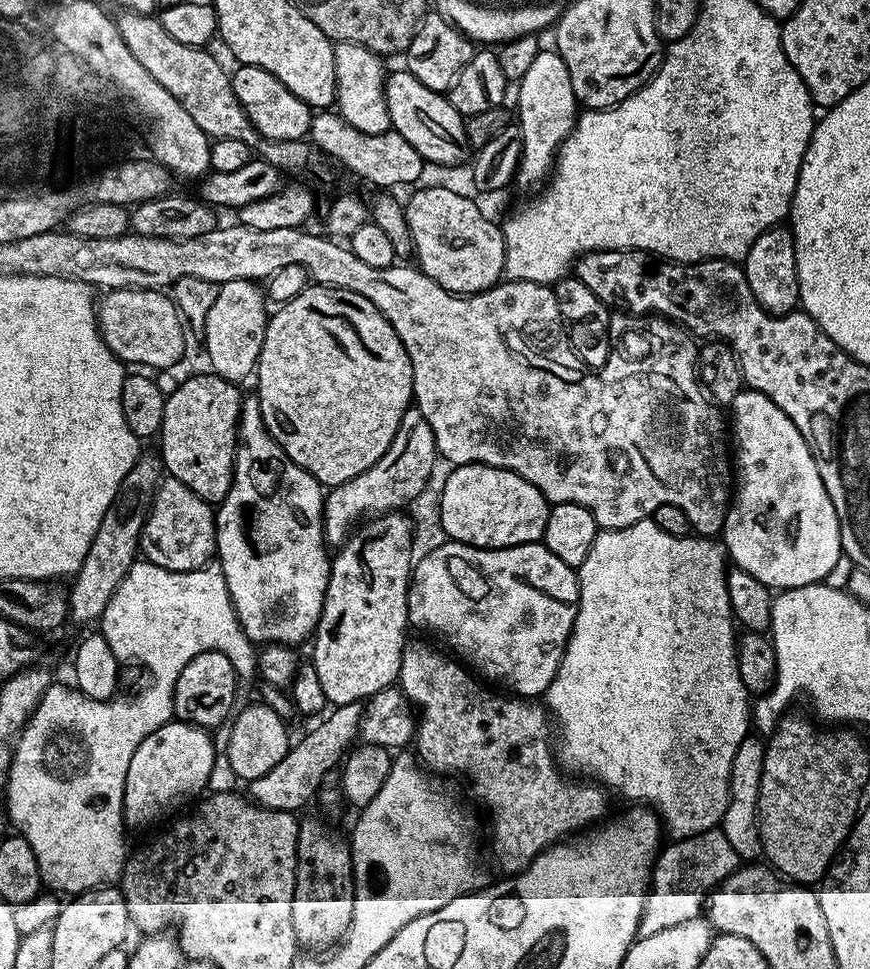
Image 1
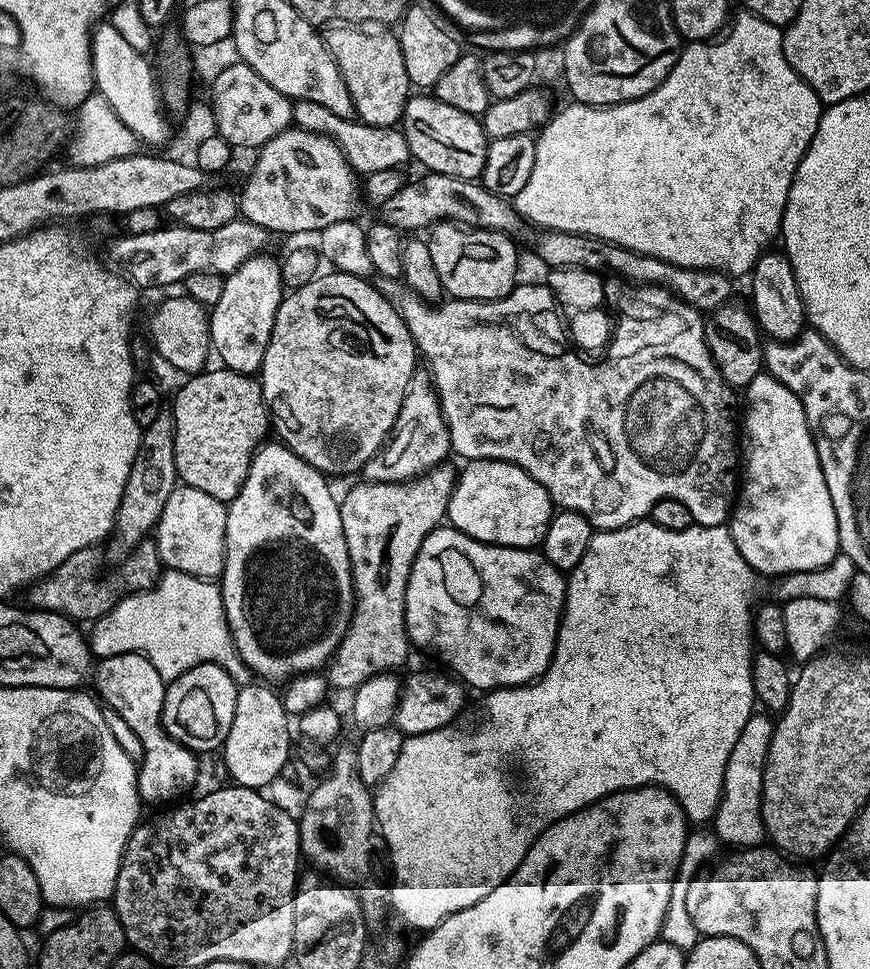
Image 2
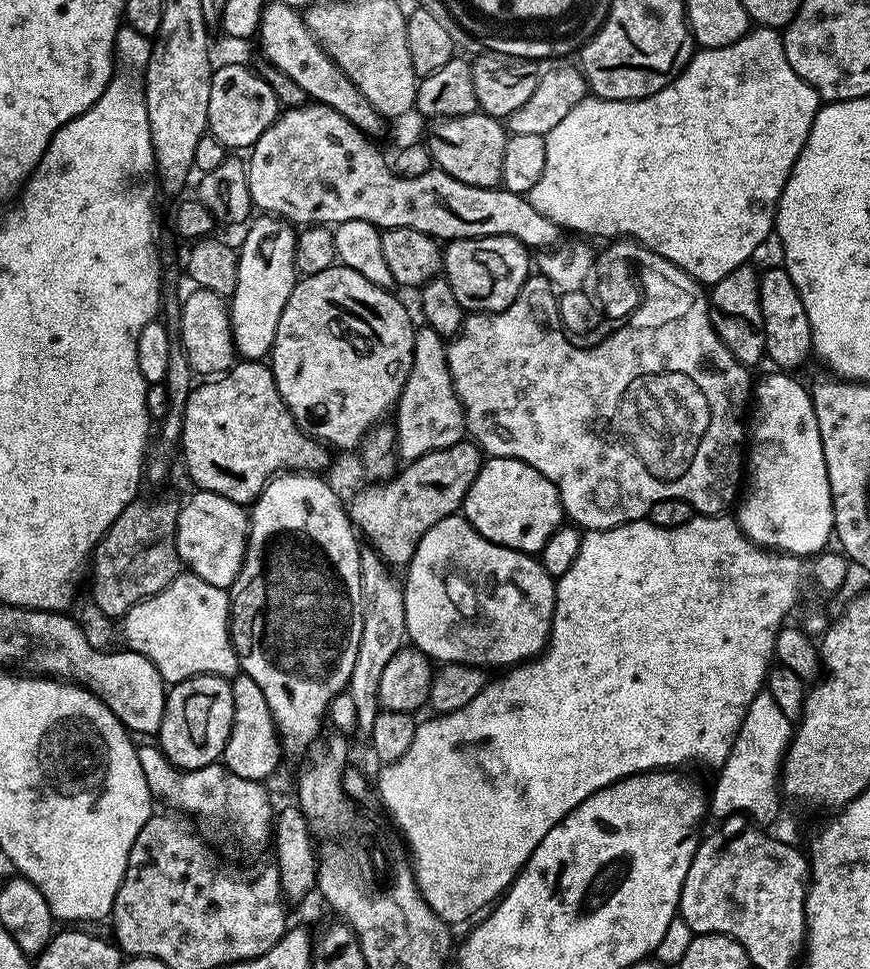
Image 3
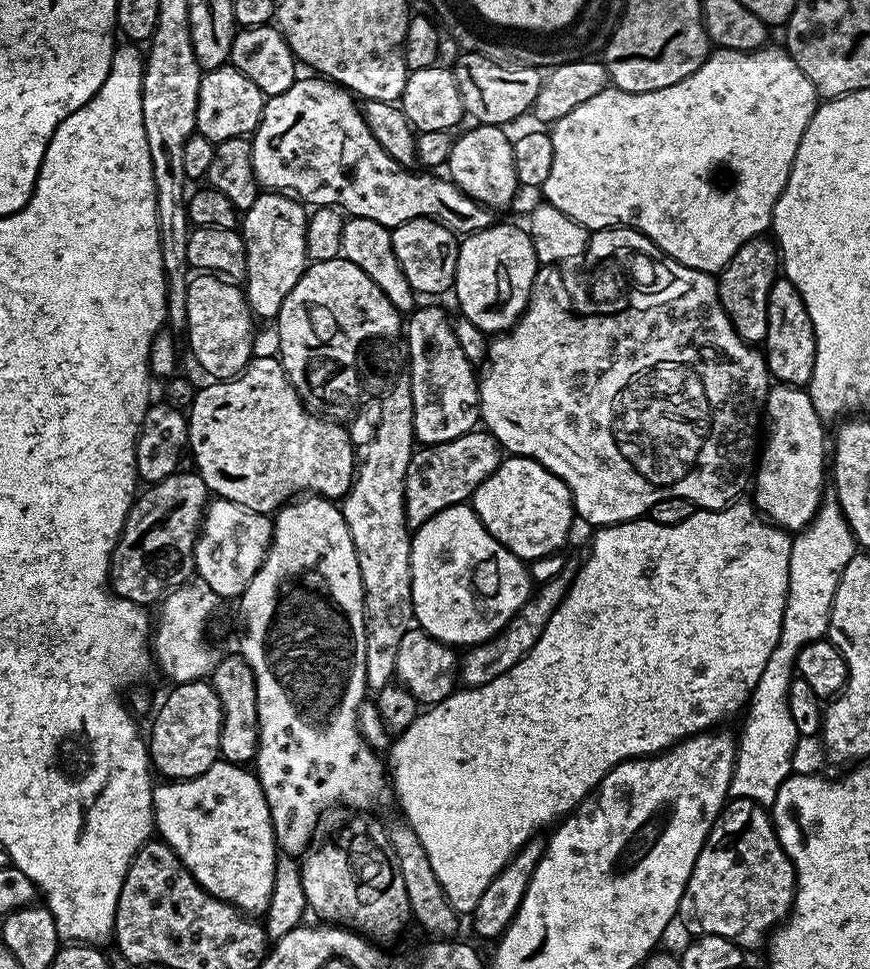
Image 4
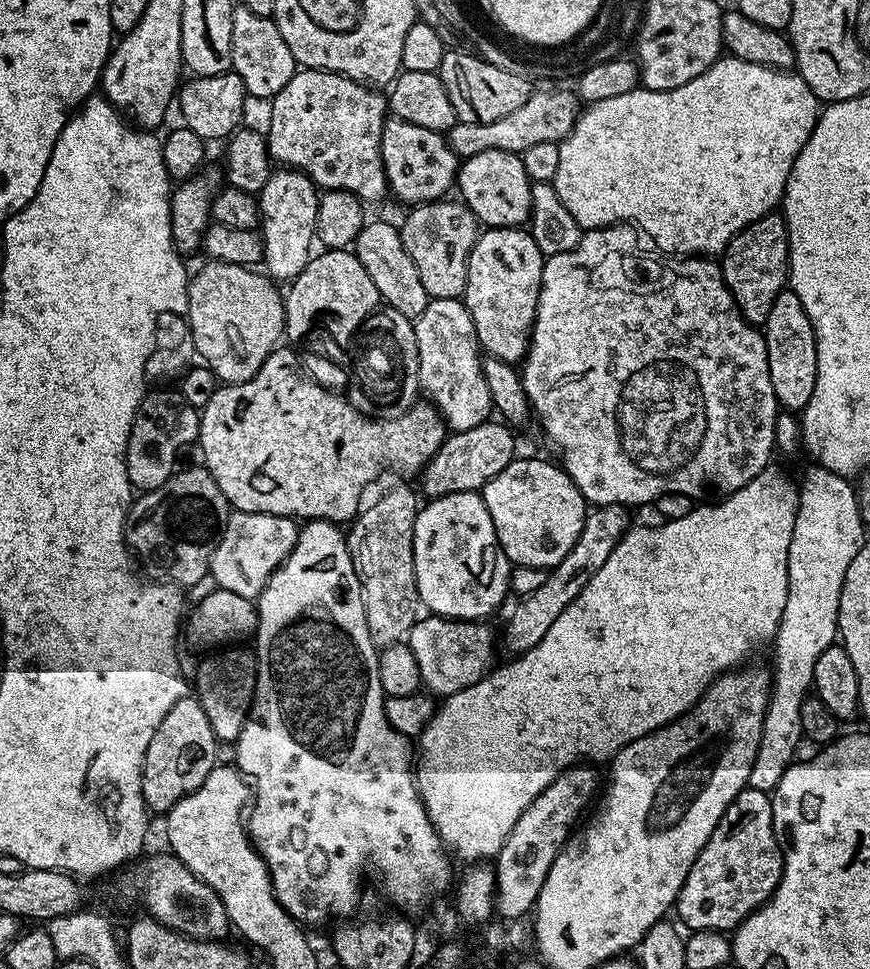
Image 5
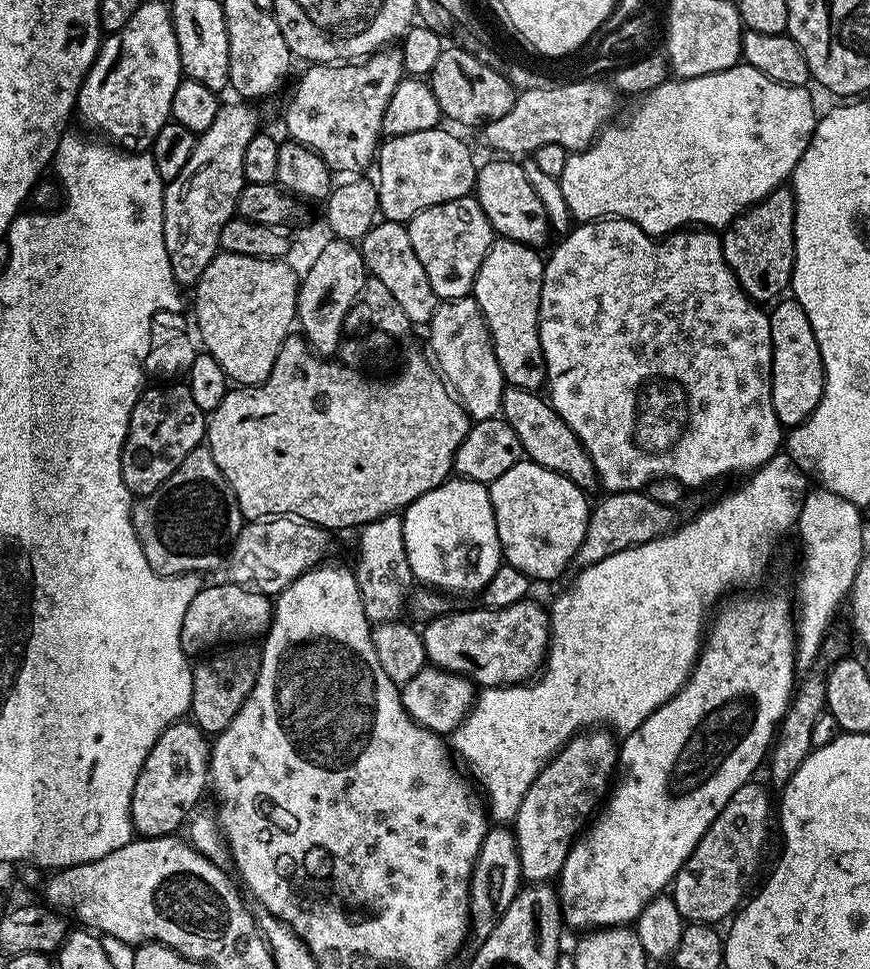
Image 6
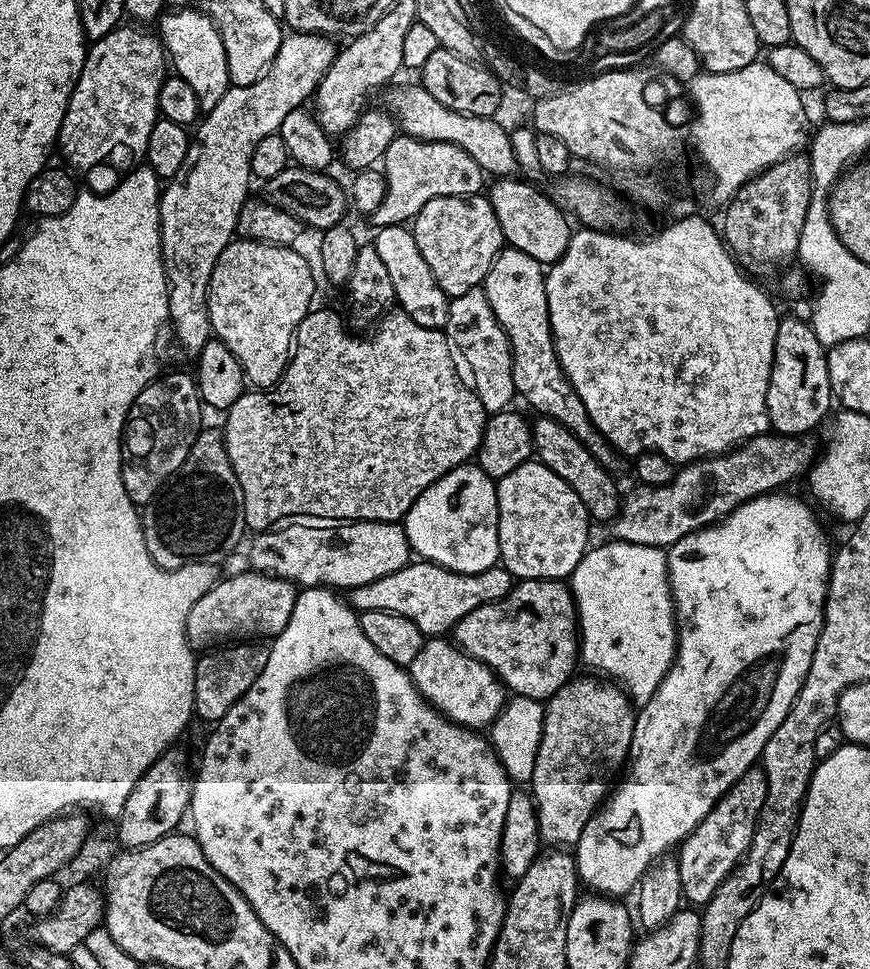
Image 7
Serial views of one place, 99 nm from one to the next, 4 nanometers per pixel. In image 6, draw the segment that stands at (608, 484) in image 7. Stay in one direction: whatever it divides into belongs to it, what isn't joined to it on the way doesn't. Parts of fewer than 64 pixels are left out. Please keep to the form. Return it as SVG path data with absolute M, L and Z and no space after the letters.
M505 387L500 416L512 427L514 434L518 434L518 442L522 442L527 459L538 466L546 466L546 470L554 470L570 478L570 482L574 482L579 488L591 490L592 487L597 487L596 471L594 462L590 462L590 454L586 454L574 430L566 426L564 419L552 409L551 403L539 391Z

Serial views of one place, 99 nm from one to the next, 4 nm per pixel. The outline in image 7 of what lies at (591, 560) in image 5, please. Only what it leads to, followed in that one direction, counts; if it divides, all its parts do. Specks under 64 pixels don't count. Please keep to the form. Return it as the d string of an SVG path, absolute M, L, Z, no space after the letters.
M755 436L720 456L683 465L666 486L636 486L621 499L620 512L610 524L611 535L622 542L667 550L691 532L723 520L748 500L775 493L799 476L801 479L817 455L818 448L804 436Z

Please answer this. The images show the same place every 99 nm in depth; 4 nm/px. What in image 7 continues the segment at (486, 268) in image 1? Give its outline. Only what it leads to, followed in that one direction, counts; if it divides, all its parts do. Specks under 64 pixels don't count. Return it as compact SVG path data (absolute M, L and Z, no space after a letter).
M505 246L500 249L498 258L494 258L482 285L486 302L490 302L490 310L494 310L494 318L498 318L502 330L506 330L512 347L516 396L524 399L533 408L533 413L562 422L562 426L574 433L586 450L598 458L601 466L613 474L619 473L621 457L592 425L586 406L582 406L582 398L578 398L558 362L556 344L552 340L550 310L546 306L545 275L545 265L530 258L530 254L522 254L522 250Z

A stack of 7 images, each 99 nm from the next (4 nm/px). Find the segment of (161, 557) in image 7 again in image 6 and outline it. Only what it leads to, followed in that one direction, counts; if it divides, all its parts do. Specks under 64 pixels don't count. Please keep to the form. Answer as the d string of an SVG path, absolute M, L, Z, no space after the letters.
M207 446L190 450L190 454L182 458L182 466L178 466L178 470L174 470L174 474L158 486L158 490L149 496L139 497L132 506L132 525L142 546L142 554L146 554L146 562L150 562L154 571L161 572L163 576L208 574L212 569L221 567L245 523L234 490L230 482L226 482L224 472L218 470L218 462L214 462Z

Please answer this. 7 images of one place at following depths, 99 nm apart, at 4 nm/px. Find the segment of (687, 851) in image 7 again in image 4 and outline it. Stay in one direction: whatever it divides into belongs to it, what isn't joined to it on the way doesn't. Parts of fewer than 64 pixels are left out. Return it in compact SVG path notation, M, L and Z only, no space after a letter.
M729 799L720 809L720 817L714 822L694 862L690 882L686 882L686 890L682 894L679 923L684 923L689 937L721 936L730 938L742 949L751 950L760 943L761 947L773 929L788 919L795 899L796 866L776 836L776 827L772 825L769 809L753 800Z

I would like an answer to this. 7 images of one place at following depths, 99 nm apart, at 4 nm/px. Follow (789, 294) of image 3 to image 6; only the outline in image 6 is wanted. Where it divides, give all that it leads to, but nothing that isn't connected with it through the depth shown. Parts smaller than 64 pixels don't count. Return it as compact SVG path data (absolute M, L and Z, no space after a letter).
M787 299L773 303L768 318L772 327L772 401L781 425L795 426L810 418L822 398L824 367L806 310L796 299Z

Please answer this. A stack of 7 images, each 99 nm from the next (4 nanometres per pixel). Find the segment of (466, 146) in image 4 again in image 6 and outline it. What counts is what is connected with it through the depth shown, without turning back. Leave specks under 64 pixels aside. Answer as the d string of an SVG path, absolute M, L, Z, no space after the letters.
M496 158L489 164L481 163L476 173L474 195L482 206L497 237L528 244L539 249L550 237L549 222L541 199L523 173L523 166L512 158Z

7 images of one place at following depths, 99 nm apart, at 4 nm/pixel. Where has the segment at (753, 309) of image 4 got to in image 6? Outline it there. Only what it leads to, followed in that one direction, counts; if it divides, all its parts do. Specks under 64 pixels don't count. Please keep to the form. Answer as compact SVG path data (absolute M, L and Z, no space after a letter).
M781 186L762 198L752 208L736 217L722 232L724 257L736 276L741 290L757 302L772 302L792 282L792 267L796 261L794 246L794 210L796 203L791 187Z

